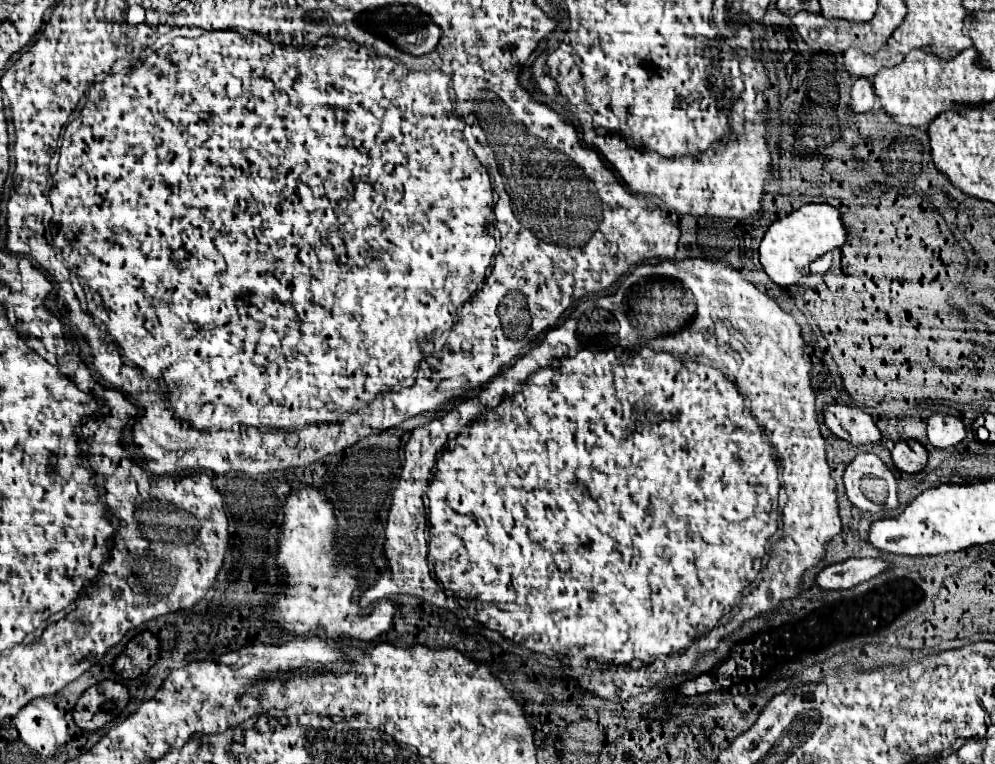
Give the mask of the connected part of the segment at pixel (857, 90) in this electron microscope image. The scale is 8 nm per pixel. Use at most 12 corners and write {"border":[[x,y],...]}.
{"border":[[873,76],[857,78],[851,88],[855,112],[877,110]]}

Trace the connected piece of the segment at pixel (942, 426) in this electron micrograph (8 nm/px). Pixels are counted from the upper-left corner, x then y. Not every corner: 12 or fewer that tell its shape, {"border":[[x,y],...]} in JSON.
{"border":[[951,414],[927,418],[935,448],[953,448],[965,438],[963,422]]}

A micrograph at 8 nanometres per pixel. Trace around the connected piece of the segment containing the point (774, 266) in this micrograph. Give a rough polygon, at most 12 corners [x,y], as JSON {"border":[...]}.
{"border":[[805,204],[765,232],[763,270],[791,286],[841,248],[849,228],[831,204]]}

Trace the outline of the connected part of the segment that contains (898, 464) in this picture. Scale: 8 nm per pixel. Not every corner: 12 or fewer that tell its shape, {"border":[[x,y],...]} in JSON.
{"border":[[917,440],[891,450],[895,468],[917,474],[927,464],[927,450]]}

